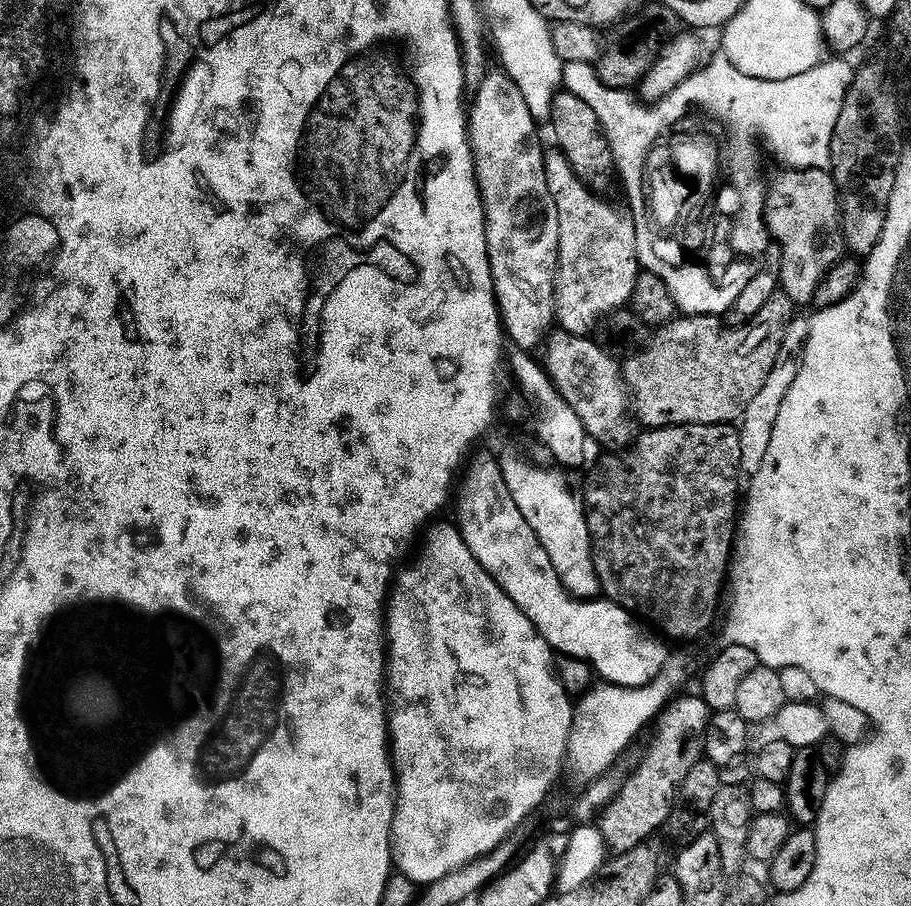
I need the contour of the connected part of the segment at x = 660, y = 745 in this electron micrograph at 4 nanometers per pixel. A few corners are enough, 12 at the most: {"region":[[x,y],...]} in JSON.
{"region":[[700,694],[661,709],[646,755],[598,813],[609,853],[673,815],[703,757]]}

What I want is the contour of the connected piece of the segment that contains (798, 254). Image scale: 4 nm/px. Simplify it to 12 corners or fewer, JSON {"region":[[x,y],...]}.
{"region":[[780,170],[764,224],[793,305],[845,255],[831,171]]}

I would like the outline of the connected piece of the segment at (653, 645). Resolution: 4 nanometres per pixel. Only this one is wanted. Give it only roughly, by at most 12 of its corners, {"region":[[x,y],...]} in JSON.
{"region":[[499,459],[458,484],[470,554],[549,648],[609,684],[650,683],[665,641],[568,592]]}

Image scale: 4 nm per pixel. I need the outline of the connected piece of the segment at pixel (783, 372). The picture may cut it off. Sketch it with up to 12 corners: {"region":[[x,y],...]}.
{"region":[[795,315],[738,422],[739,470],[761,469],[782,400],[803,364],[809,317]]}

